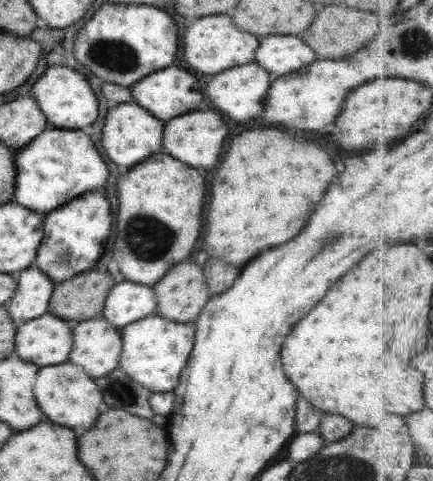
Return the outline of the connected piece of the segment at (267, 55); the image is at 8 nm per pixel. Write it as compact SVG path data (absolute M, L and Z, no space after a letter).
M272 35L258 43L253 61L274 75L284 75L316 59L314 52L292 35Z

